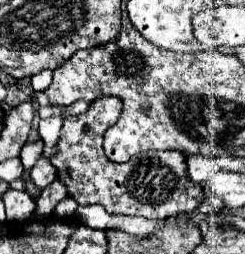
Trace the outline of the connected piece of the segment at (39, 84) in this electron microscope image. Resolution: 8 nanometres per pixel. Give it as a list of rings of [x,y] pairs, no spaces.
[[[48,69],[31,77],[31,85],[34,87],[34,91],[38,91],[38,93],[46,91],[46,87],[50,87],[50,83],[52,83],[52,71],[48,71]]]

